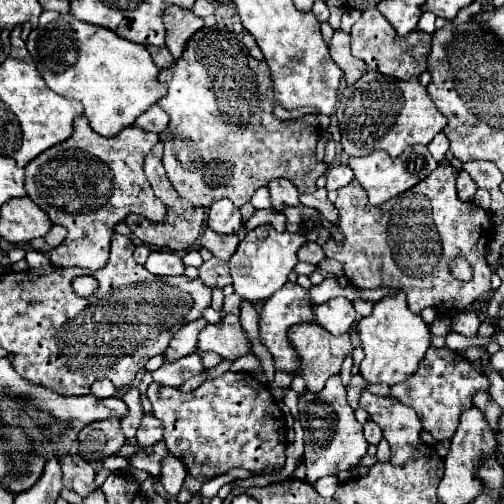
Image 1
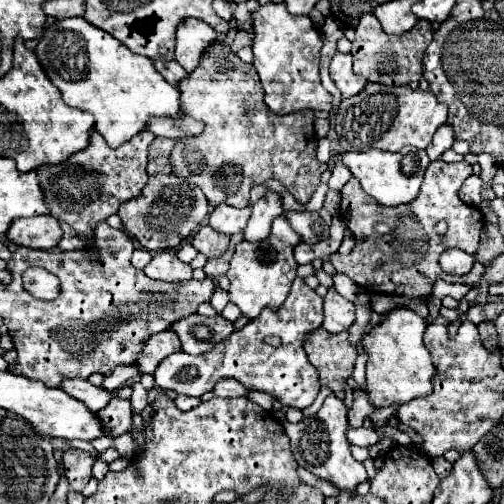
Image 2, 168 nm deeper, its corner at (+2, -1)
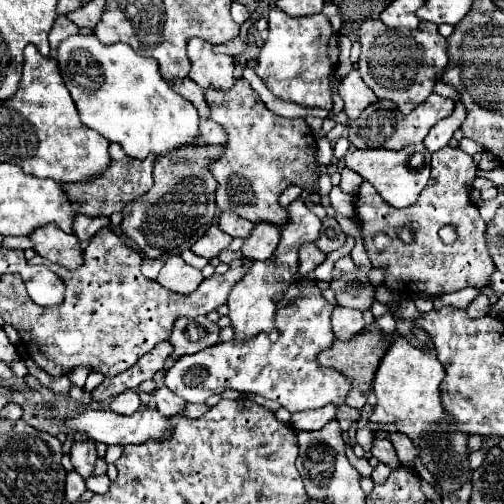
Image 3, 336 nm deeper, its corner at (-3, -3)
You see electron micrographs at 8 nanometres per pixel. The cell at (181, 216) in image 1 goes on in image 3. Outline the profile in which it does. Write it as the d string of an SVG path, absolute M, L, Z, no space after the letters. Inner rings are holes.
M181 146L155 160L155 184L135 202L123 208L121 230L149 258L165 258L179 254L195 244L195 240L213 224L215 218L215 188L207 164L223 154L223 146Z

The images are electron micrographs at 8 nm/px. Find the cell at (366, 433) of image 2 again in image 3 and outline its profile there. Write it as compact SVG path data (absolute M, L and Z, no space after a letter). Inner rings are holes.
M375 438L375 440L373 440L373 446L371 446L371 454L373 454L379 462L389 464L391 468L399 466L399 460L397 460L397 456L395 456L395 448L393 448L391 440L387 440L387 438Z

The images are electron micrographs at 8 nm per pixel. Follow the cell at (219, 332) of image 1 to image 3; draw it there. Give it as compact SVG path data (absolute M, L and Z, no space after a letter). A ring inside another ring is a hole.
M197 316L197 318L179 318L173 326L173 334L171 334L171 342L173 342L173 354L171 358L177 360L185 354L195 354L199 350L205 350L209 346L215 346L219 342L219 334L221 328L207 320L205 316Z

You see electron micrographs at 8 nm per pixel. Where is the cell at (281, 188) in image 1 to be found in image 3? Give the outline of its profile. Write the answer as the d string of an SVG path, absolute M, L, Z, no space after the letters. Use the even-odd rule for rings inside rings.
M259 222L255 224L251 236L243 244L243 256L255 258L255 260L267 260L275 252L279 242L279 228L271 222Z

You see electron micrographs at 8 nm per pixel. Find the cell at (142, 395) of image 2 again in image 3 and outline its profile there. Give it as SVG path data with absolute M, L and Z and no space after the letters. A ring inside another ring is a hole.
M161 386L161 388L155 388L151 392L151 398L155 400L157 404L157 410L163 414L163 416L171 416L171 414L181 414L183 410L183 400L173 394L171 390L167 390L167 386Z

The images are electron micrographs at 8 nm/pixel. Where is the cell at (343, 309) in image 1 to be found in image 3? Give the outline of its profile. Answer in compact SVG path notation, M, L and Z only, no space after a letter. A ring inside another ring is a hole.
M335 306L333 314L331 314L331 324L333 324L333 332L339 340L349 340L351 336L359 334L359 330L365 328L361 310L345 308L345 306Z

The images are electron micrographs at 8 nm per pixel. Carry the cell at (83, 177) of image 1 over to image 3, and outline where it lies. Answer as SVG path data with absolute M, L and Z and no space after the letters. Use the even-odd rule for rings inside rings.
M117 144L109 146L109 154L111 154L111 162L107 166L107 170L103 170L99 176L89 178L85 182L65 182L61 184L63 192L67 194L69 202L71 202L71 210L75 214L85 214L85 216L111 216L117 210L123 210L123 206L127 202L137 200L139 196L143 196L151 186L153 186L153 162L155 156L147 156L145 160L137 160L131 158L123 152L123 148L119 148Z

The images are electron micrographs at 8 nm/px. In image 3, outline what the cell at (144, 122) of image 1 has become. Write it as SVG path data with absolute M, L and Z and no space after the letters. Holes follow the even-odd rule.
M201 120L199 130L201 130L199 142L207 142L207 144L223 144L223 142L227 142L227 134L225 134L223 126L219 126L213 120Z

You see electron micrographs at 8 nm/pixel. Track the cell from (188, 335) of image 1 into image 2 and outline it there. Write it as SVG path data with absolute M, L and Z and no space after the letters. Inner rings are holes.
M166 330L166 332L160 332L160 334L154 334L150 336L150 340L146 342L144 350L140 352L138 360L136 360L136 366L140 370L140 374L152 374L156 370L156 366L170 354L178 352L180 350L180 342L178 342L178 336L172 332L172 330Z

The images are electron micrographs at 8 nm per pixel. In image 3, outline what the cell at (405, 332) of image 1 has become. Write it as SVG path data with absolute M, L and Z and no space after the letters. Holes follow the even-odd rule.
M397 336L387 348L385 356L379 362L375 372L375 394L377 406L371 414L371 422L393 424L399 432L407 434L415 448L419 448L419 458L425 462L429 472L437 478L441 494L451 494L451 490L459 490L463 482L471 480L471 470L467 464L467 434L455 430L451 426L451 416L443 412L439 398L439 384L445 378L443 364L439 362L435 350L417 348L405 336Z

